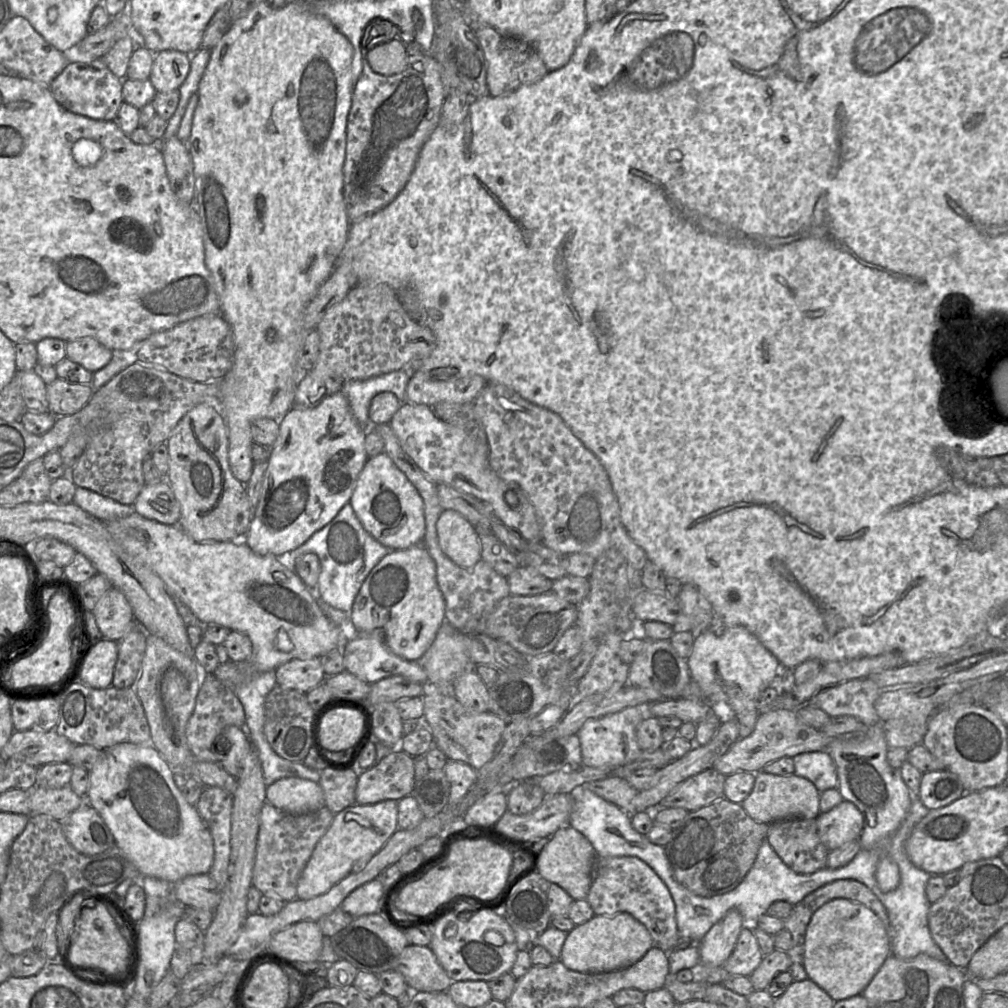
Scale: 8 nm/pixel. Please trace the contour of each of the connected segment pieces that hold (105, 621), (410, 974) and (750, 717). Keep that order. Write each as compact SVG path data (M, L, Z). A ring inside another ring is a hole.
M116 588L108 589L91 611L102 639L118 642L134 624L134 614L125 596Z
M408 945L395 968L414 992L446 992L452 980L429 946Z
M713 626L696 633L691 655L687 659L691 679L700 687L705 698L714 711L723 718L734 718L739 725L739 738L749 736L756 725L758 698L763 690L772 686L774 677L782 668L779 660L762 644L762 642L744 626Z

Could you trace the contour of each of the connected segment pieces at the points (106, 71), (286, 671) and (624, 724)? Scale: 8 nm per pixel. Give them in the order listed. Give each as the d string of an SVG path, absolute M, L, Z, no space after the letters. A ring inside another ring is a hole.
M102 58L91 62L68 61L63 71L50 83L49 90L66 110L96 120L113 120L123 103L123 81L116 77Z
M319 658L291 659L275 670L276 685L307 693L321 684L326 675Z
M634 706L587 720L576 734L580 741L582 764L596 768L618 767L634 761L642 751L636 731L645 714L645 706Z

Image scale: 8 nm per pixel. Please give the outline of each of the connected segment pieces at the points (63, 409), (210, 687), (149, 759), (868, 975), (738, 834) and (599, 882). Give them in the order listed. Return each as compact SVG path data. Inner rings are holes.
M57 377L46 385L49 411L57 417L72 415L89 401L94 390L91 384L68 382Z
M202 673L195 707L186 726L187 744L197 761L220 763L221 755L214 749L214 741L230 725L245 727L242 704L230 686L222 683L213 674Z
M120 743L105 749L89 771L85 801L100 815L115 845L135 866L140 876L150 876L175 884L199 874L208 874L214 860L211 833L195 806L190 805L173 780L173 773L151 744Z
M839 898L812 916L806 930L803 966L808 978L837 1001L862 994L890 954L890 937L881 919L864 904Z
M725 797L698 810L688 812L685 819L672 831L670 842L664 847L676 881L691 892L711 897L735 889L754 864L762 843L767 839L769 824L752 819L741 804Z
M597 856L592 870L592 883L586 900L594 915L615 915L626 912L649 931L654 946L669 953L680 945L680 935L671 894L659 876L637 857Z

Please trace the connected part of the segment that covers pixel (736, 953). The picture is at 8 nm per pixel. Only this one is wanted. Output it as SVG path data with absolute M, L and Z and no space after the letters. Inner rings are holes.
M744 926L723 967L730 974L749 976L759 966L763 957L753 929Z

